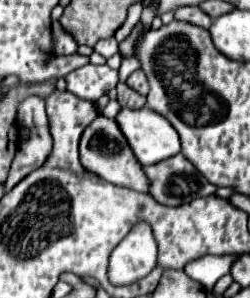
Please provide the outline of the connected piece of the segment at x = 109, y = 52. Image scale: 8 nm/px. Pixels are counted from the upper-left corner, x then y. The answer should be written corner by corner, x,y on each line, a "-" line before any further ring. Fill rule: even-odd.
111,37
111,39
103,39
103,41
99,41
99,43
95,45
95,51
101,53
105,59
113,57
113,55
117,53
117,39

